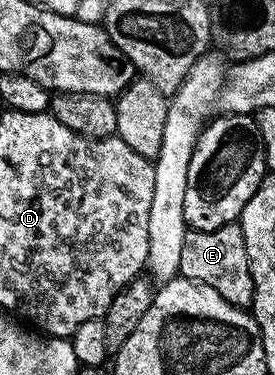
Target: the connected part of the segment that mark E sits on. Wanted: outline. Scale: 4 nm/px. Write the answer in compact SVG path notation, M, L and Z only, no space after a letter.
M238 224L213 230L189 229L186 244L182 244L182 264L179 277L214 288L222 300L241 308L252 305L254 280L250 272L250 260L246 256L246 240Z

